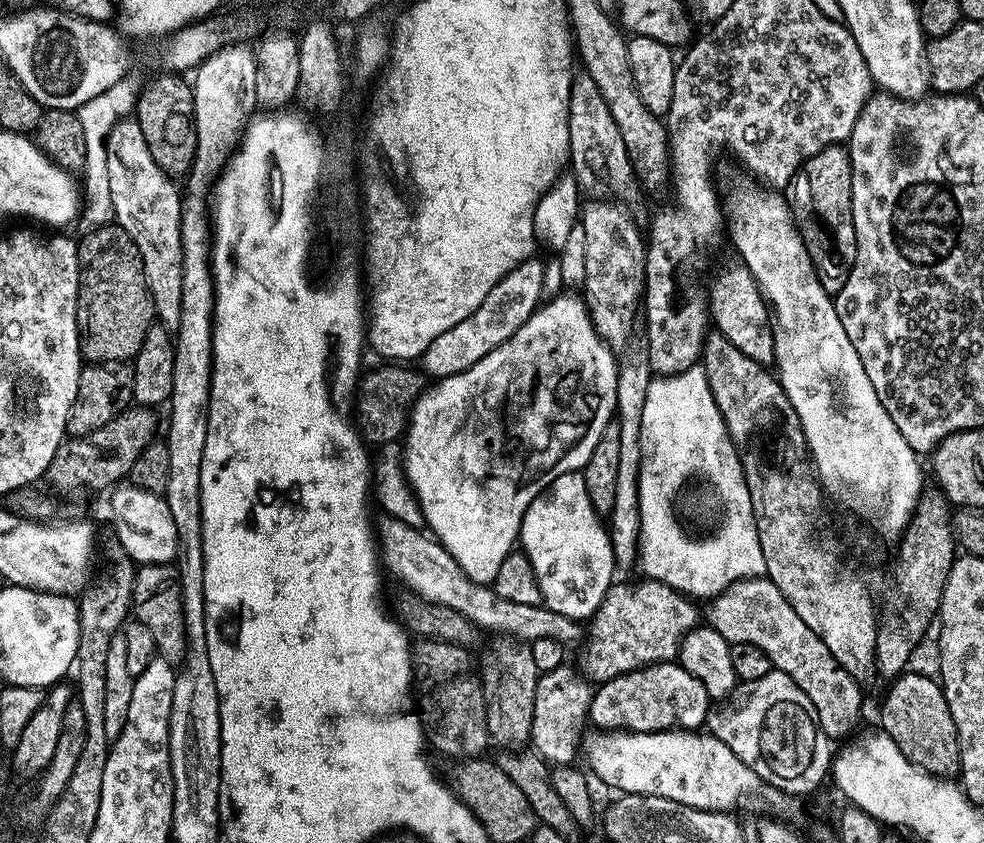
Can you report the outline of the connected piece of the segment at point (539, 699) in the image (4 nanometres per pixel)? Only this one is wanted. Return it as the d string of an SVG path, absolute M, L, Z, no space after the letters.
M561 666L543 673L537 679L534 694L534 722L531 747L549 766L568 766L578 756L578 743L582 734L580 724L585 723L588 707L592 704L593 685L579 671Z

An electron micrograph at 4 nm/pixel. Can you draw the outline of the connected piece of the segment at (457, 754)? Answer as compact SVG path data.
M457 678L447 680L444 684L431 689L432 697L422 711L422 727L427 743L432 744L444 756L453 756L453 761L474 760L485 755L490 748L488 727L486 726L486 702L484 701L484 685L479 679Z

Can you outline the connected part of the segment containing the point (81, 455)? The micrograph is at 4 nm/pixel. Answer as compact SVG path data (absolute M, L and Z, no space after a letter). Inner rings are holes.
M132 406L110 422L106 422L106 426L102 426L90 434L65 439L64 443L58 446L48 467L46 481L48 480L49 486L60 496L84 496L87 492L100 492L103 488L111 489L117 482L123 481L131 473L134 458L138 458L138 454L148 444L153 443L155 436L152 435L156 432L156 416L152 412L155 411L148 406Z

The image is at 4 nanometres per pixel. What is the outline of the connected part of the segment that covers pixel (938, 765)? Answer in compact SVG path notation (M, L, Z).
M913 670L895 677L883 702L880 702L878 721L881 731L894 739L894 744L907 761L932 776L952 778L959 773L960 747L953 714L946 703L939 681Z

